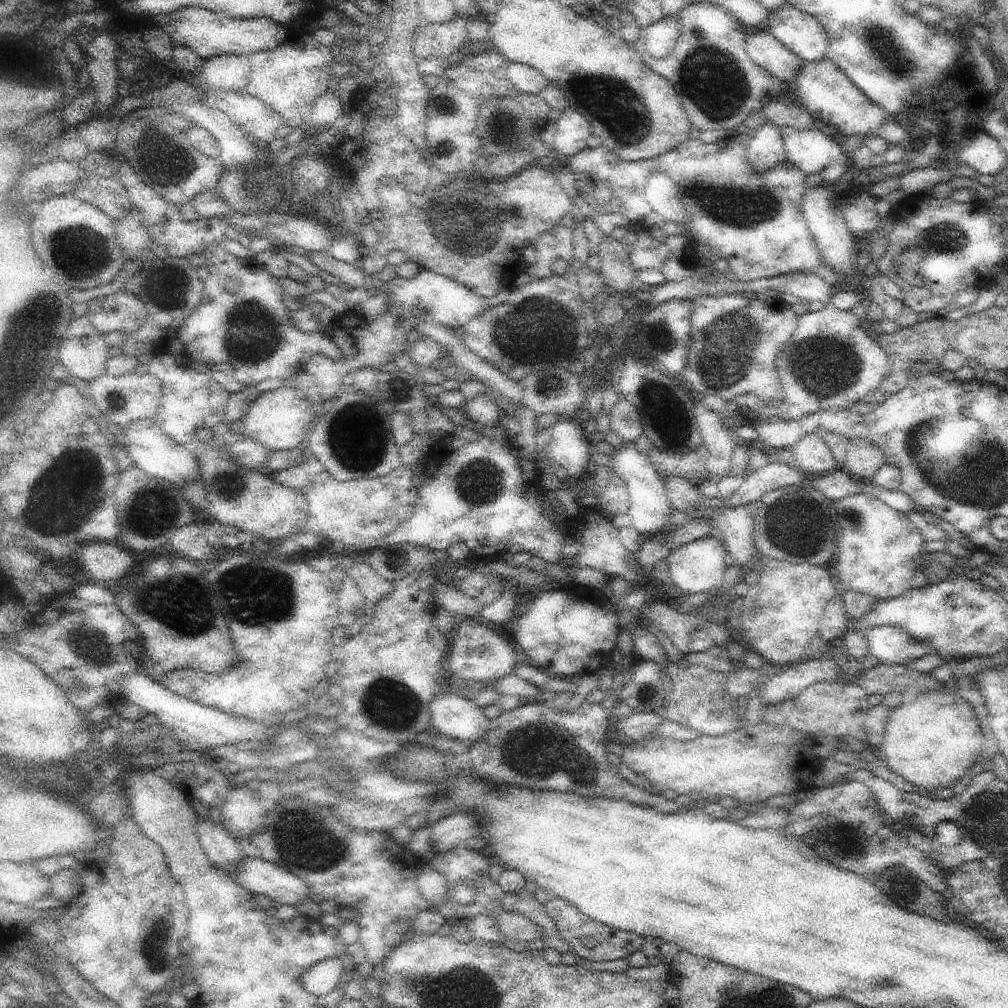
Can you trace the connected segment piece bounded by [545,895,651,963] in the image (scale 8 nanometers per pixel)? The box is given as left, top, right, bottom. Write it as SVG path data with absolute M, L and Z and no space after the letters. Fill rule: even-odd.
M551 895L545 907L550 918L556 924L556 928L560 931L561 937L571 946L571 950L582 963L585 963L587 960L598 962L616 959L628 960L629 956L632 956L635 952L651 950L648 942L638 933L613 929L607 924L598 922L580 912L579 908L576 908L565 898Z

